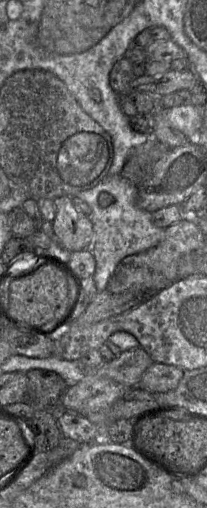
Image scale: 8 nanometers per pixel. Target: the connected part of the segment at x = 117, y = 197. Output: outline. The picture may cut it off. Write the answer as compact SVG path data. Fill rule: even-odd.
M121 174L106 176L94 188L96 187L99 191L104 192L97 193L94 205L89 206L91 209L89 219L93 227L93 238L89 250L94 255L96 261L96 269L92 277L98 292L101 292L106 290L108 281L117 265L128 255L137 254L157 246L163 239L165 228L155 226L151 213L138 206L136 185Z

